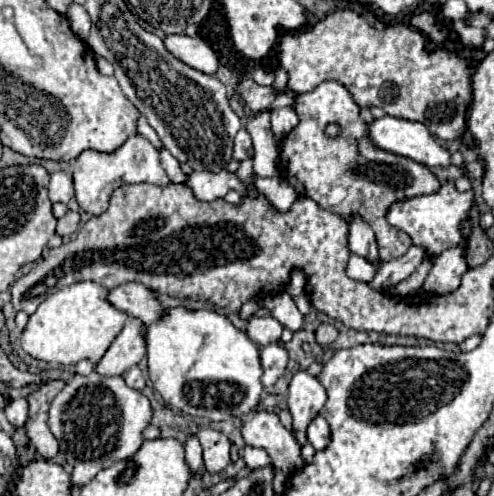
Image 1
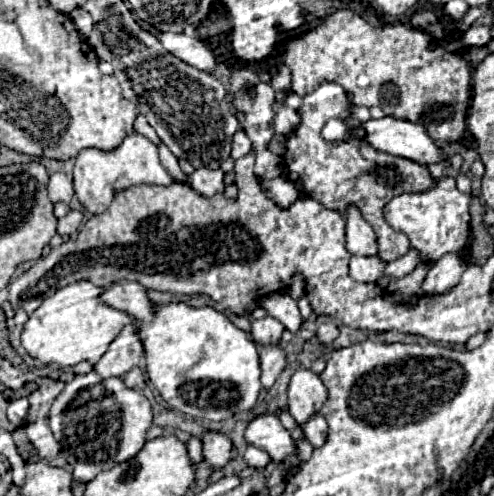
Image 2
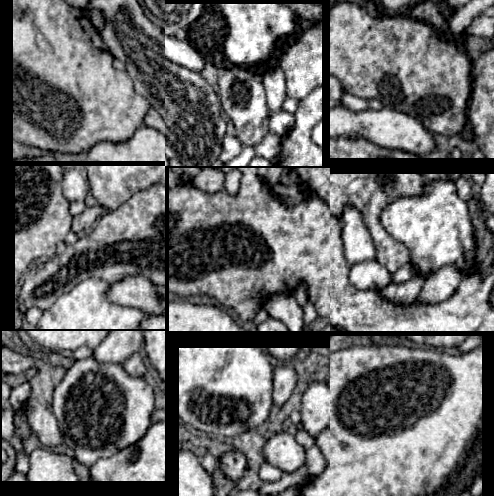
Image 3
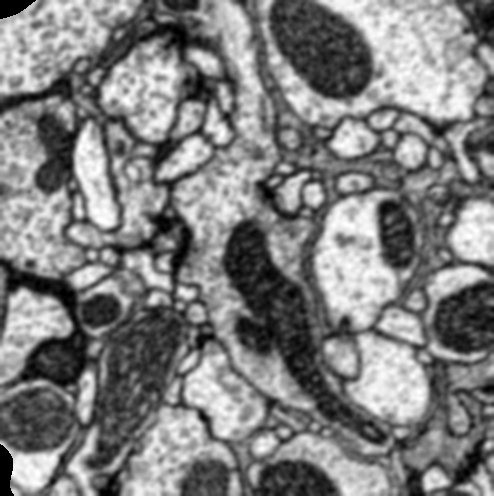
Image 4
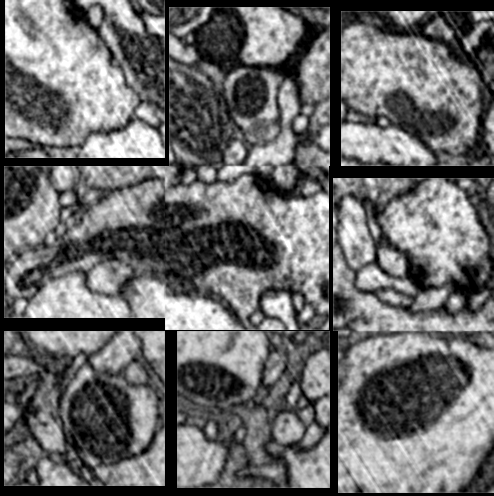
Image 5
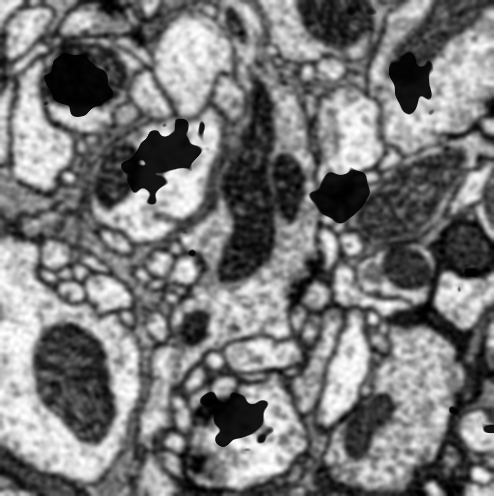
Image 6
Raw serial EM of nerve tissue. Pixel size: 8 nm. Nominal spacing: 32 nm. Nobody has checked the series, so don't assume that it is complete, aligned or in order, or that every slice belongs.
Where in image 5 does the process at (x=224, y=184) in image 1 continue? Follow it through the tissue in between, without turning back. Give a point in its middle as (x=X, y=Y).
(x=207, y=173)

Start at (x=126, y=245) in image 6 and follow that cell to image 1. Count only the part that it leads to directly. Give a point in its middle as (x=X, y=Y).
(x=274, y=357)

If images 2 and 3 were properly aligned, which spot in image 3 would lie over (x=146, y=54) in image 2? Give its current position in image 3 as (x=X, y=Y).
(x=158, y=49)

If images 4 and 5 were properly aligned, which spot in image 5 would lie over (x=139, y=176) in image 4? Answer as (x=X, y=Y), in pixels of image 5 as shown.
(x=358, y=189)

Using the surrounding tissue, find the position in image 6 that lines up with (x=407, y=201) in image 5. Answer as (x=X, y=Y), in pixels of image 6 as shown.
(x=285, y=412)

